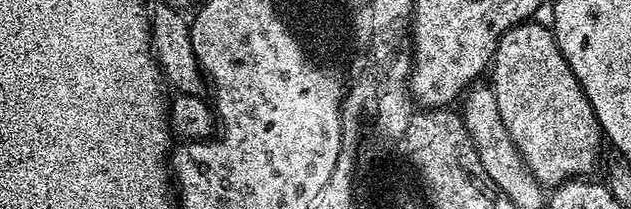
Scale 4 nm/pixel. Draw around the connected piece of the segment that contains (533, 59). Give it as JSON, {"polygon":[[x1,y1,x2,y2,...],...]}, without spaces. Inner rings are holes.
{"polygon":[[528,20,512,26,503,34,495,50,493,71,495,84,493,91,497,100,497,109,504,121,505,128,513,144,523,157,529,172,543,188,554,188,565,182,591,176,599,162,599,153,605,147,605,135,577,76,569,68,561,48,555,42,555,35,538,20]]}

